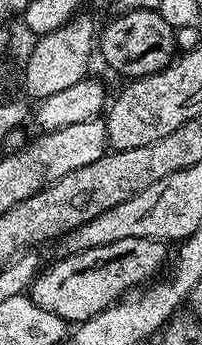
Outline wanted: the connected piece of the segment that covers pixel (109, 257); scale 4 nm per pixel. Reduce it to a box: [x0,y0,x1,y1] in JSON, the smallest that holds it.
[30,237,165,324]

